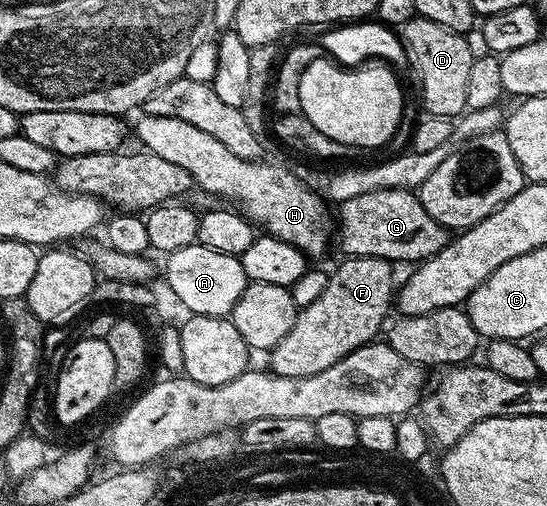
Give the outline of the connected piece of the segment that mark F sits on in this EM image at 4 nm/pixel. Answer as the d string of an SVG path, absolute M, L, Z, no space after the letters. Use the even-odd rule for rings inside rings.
M348 257L343 260L345 263L335 272L329 274L328 284L325 291L310 305L299 308L296 313L294 325L290 325L290 333L278 341L278 345L272 348L270 358L272 358L271 370L282 377L310 377L314 373L322 373L322 369L330 369L342 357L346 357L354 349L365 347L373 342L376 335L385 330L389 322L388 310L394 307L394 283L392 287L392 267L393 264L386 259L378 257Z

